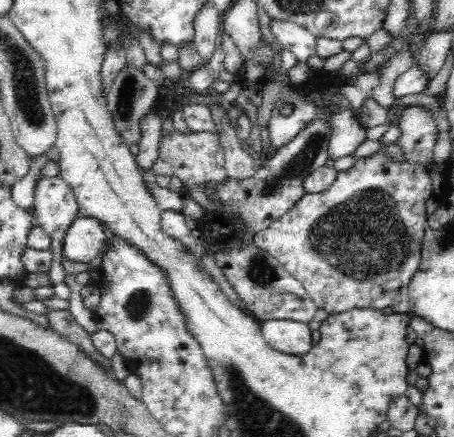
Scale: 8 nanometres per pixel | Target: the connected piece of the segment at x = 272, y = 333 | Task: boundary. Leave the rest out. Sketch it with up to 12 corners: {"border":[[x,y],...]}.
{"border":[[272,319],[259,323],[273,350],[302,355],[313,348],[310,327]]}

